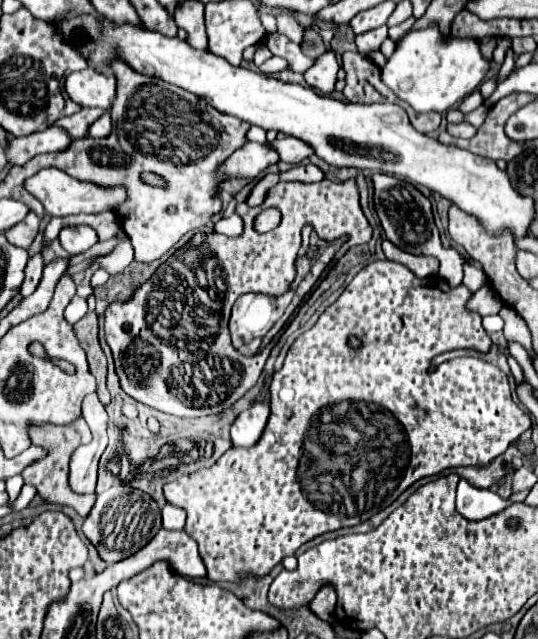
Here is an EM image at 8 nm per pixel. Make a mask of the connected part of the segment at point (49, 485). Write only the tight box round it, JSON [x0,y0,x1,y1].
[22,419,96,519]

